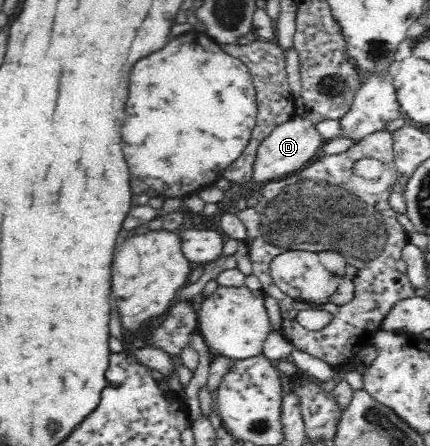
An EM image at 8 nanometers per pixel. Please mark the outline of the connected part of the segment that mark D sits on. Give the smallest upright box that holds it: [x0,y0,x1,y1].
[252,113,323,182]

